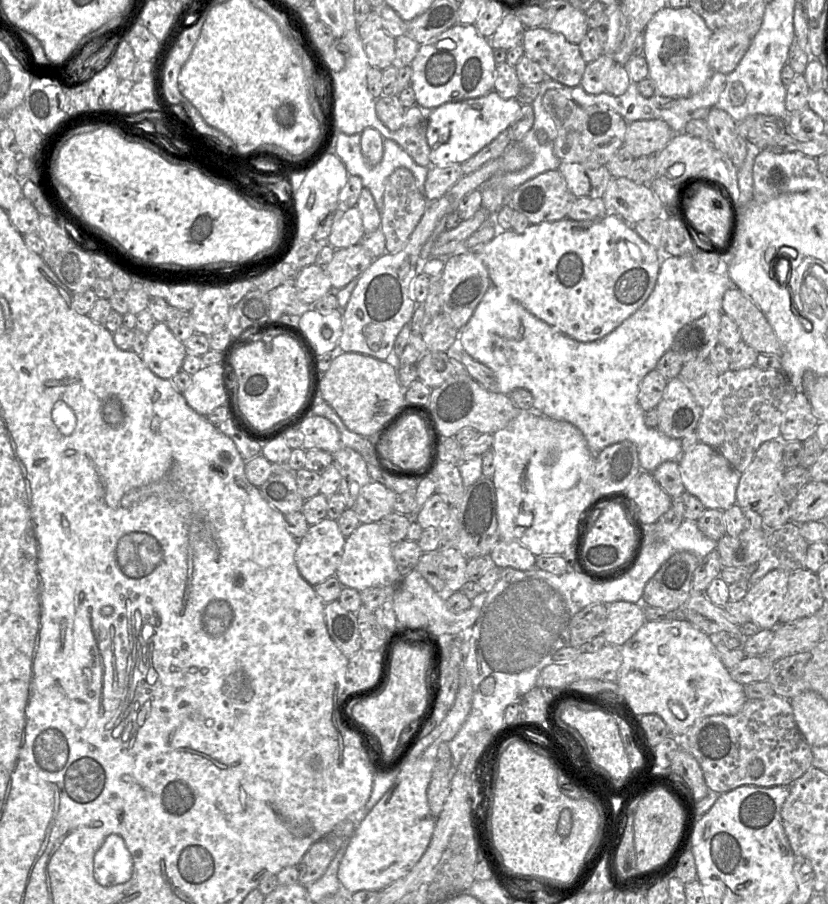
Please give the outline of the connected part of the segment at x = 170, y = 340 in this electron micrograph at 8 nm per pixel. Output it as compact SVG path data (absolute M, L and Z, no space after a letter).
M163 322L156 323L147 334L141 359L156 376L170 380L182 369L186 355L184 342L180 341Z

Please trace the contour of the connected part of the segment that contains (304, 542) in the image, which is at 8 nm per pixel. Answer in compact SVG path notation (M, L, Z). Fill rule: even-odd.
M327 517L309 526L307 533L298 540L295 562L300 575L312 587L335 576L345 540L337 520Z

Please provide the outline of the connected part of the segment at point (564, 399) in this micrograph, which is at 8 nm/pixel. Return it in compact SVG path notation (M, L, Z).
M692 255L673 256L664 260L660 264L657 281L653 291L645 303L635 311L629 318L627 318L618 328L610 333L605 338L589 344L582 344L570 340L553 330L544 322L532 315L523 305L510 297L506 292L499 289L496 286L491 286L485 293L481 302L475 309L472 317L468 323L459 330L459 345L475 360L489 367L496 375L498 380L498 392L510 395L514 390L518 388L527 389L533 395L533 410L537 413L548 417L549 419L557 422L563 422L573 427L585 440L589 446L592 454L594 455L602 448L621 441L630 441L637 448L639 465L641 470L647 472L653 472L660 464L666 461L678 460L682 454L681 439L671 438L658 429L649 429L644 423L644 411L640 408L637 400L638 388L643 377L651 370L655 370L655 366L659 358L668 350L671 349L672 342L677 332L686 324L704 316L706 313L718 310L722 311L722 300L725 292L734 287L732 281L727 274L715 274L715 273L701 273L694 269L692 264Z

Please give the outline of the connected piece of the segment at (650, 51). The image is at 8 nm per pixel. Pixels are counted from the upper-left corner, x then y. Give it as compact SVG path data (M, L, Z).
M691 7L661 9L644 31L644 57L656 94L684 98L700 92L713 75L710 67L712 32L703 18Z

